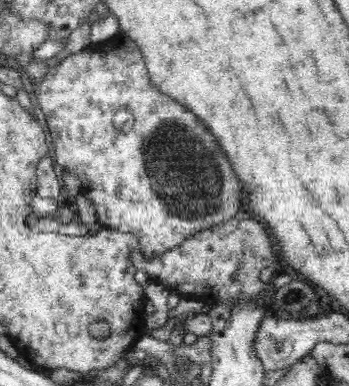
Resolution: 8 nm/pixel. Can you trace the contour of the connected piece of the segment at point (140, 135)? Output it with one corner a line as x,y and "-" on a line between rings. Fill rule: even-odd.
119,32
103,43
92,43
84,52
70,55
52,67
35,91
50,129
49,141
56,149
55,162
79,178
80,194
94,205
94,221
100,222
104,229
138,237
143,255
151,258
161,257
202,231
232,220
244,208
244,192
226,152
210,130
198,122
186,106
160,92
148,74
138,45
-
118,111
130,111
135,117
134,126
127,134
118,132
113,124

